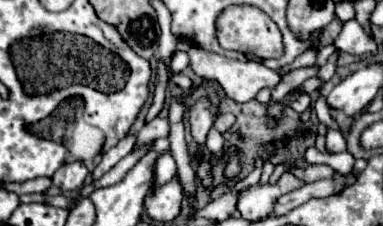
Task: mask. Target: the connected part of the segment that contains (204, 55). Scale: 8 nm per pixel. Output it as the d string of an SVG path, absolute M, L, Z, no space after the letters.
M190 47L188 55L190 55L190 65L196 71L196 75L216 79L224 87L228 97L232 97L238 103L254 99L262 87L276 87L282 79L282 75L278 71L268 69L266 65L262 65L258 61L236 61L236 59L228 59L228 57L222 57L216 53L208 53L208 51L198 49L198 47Z

